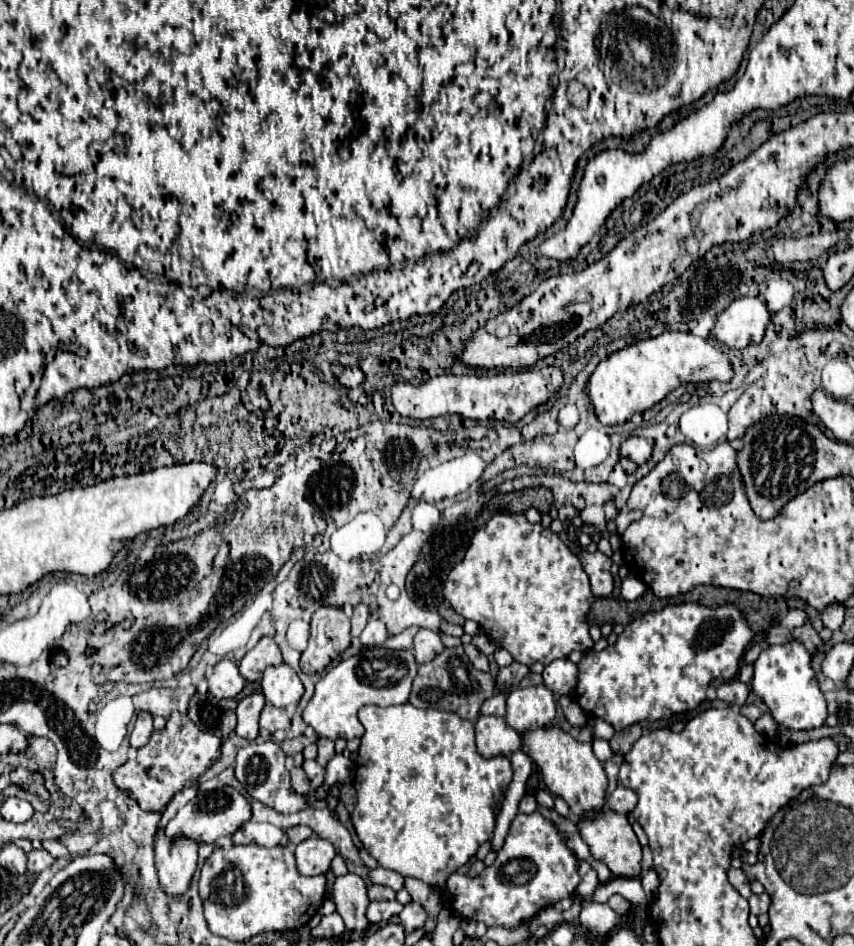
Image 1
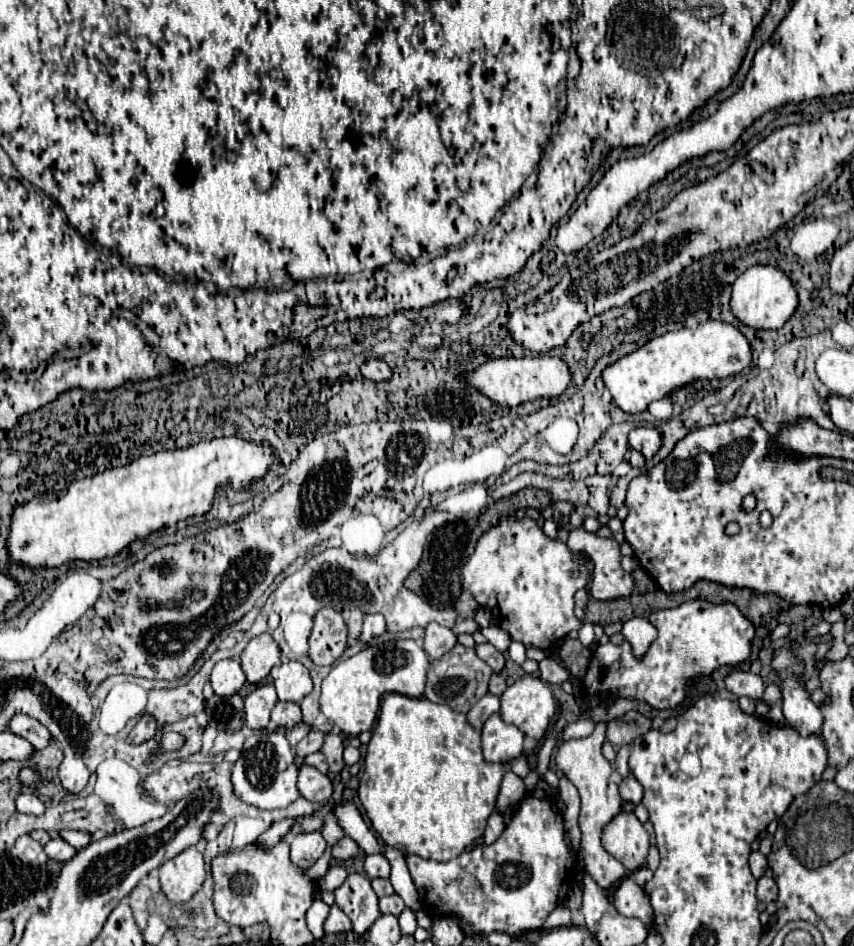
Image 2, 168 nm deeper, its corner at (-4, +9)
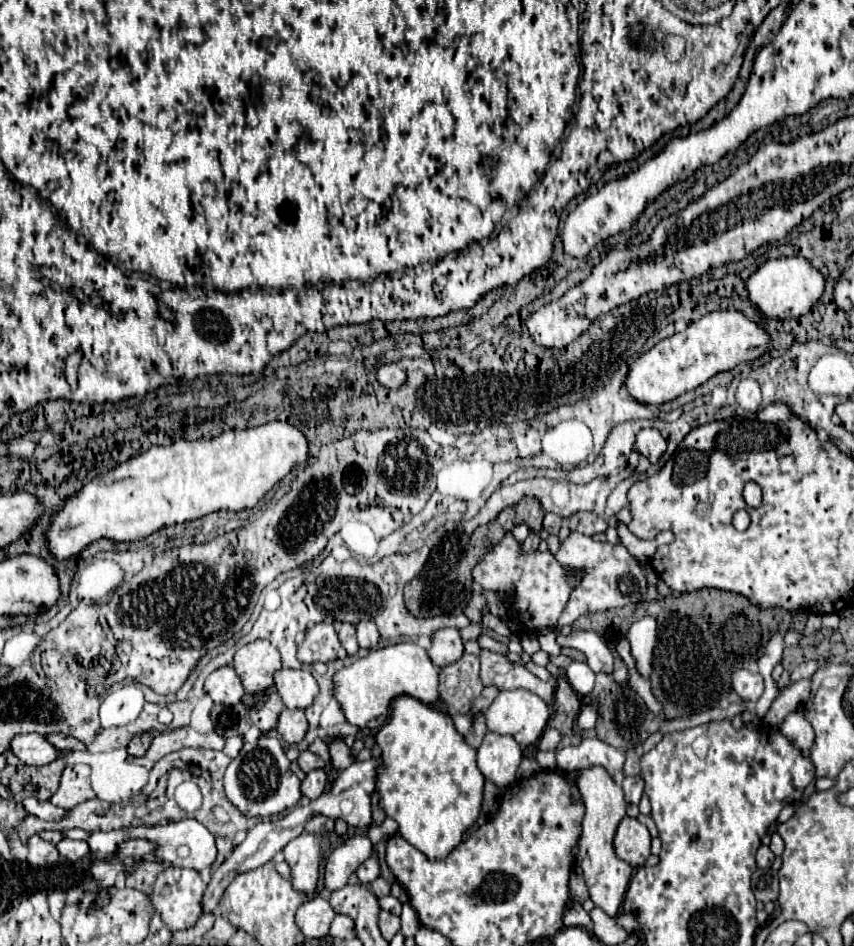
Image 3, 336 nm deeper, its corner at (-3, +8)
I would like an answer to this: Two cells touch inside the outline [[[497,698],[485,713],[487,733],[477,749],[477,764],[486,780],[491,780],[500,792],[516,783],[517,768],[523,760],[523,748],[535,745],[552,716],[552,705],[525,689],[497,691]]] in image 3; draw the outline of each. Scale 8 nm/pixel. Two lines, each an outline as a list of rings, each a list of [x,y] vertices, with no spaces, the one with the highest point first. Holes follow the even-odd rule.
[[[512,689],[497,691],[497,698],[485,713],[487,731],[497,734],[513,736],[523,748],[535,745],[547,727],[552,716],[552,705],[540,696],[525,689]]]
[[[487,731],[477,749],[477,764],[486,780],[491,780],[500,792],[516,783],[517,768],[524,751],[513,736]]]

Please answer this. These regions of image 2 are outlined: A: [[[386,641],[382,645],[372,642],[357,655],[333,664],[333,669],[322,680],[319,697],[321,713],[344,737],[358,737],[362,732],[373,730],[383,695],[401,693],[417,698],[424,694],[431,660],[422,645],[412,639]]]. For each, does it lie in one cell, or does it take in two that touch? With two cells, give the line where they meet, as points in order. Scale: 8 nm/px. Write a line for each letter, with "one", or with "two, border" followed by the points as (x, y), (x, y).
A: one

